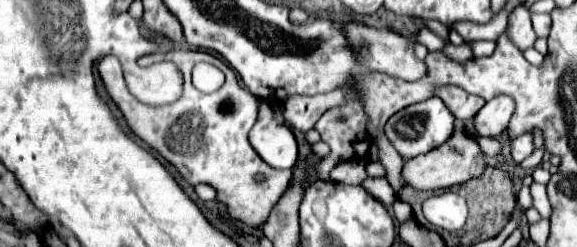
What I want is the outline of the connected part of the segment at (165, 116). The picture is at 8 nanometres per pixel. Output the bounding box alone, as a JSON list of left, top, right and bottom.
[97,50,291,226]

